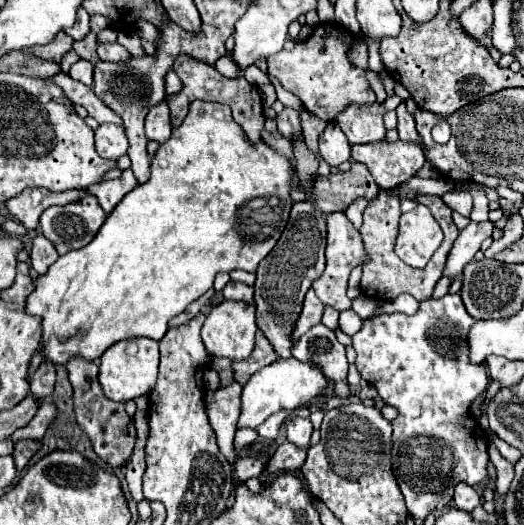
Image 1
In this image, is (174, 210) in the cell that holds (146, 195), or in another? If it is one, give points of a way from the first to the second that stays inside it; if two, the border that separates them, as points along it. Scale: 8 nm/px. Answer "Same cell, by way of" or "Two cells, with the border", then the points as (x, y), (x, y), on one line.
Same cell, by way of (166, 205)

